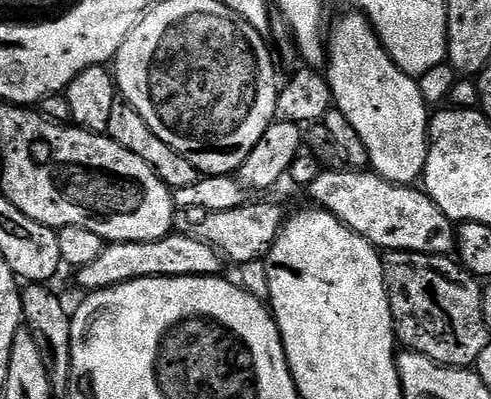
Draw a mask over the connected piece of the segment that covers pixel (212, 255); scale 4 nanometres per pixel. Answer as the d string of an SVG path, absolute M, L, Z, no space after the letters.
M173 232L149 242L114 242L105 245L102 256L79 267L80 286L84 292L105 290L123 282L137 282L140 278L210 278L225 273L226 259L209 242L191 232Z

